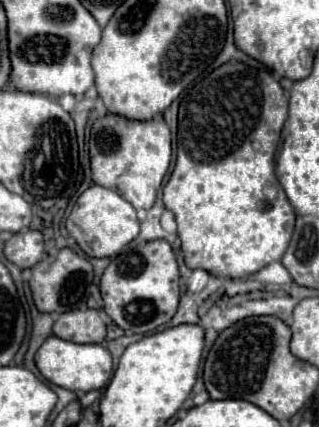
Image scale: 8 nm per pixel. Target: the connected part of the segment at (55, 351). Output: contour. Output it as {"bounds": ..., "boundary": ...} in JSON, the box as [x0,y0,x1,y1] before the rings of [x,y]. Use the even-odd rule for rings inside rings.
{"bounds":[36,335,112,393],"boundary":[[[56,335],[48,337],[44,341],[44,345],[38,349],[36,365],[48,381],[52,381],[54,385],[60,385],[64,389],[70,389],[70,391],[88,393],[88,391],[94,391],[94,389],[102,389],[112,377],[112,355],[106,347],[96,345],[96,343],[80,345],[80,343],[64,341]]]}

